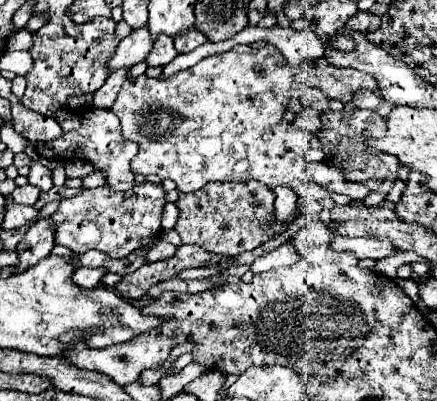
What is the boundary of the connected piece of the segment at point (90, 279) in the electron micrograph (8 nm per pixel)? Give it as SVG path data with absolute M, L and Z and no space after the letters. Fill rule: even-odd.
M79 266L73 274L73 282L81 288L95 288L101 284L101 278L107 274L105 268L83 268Z

